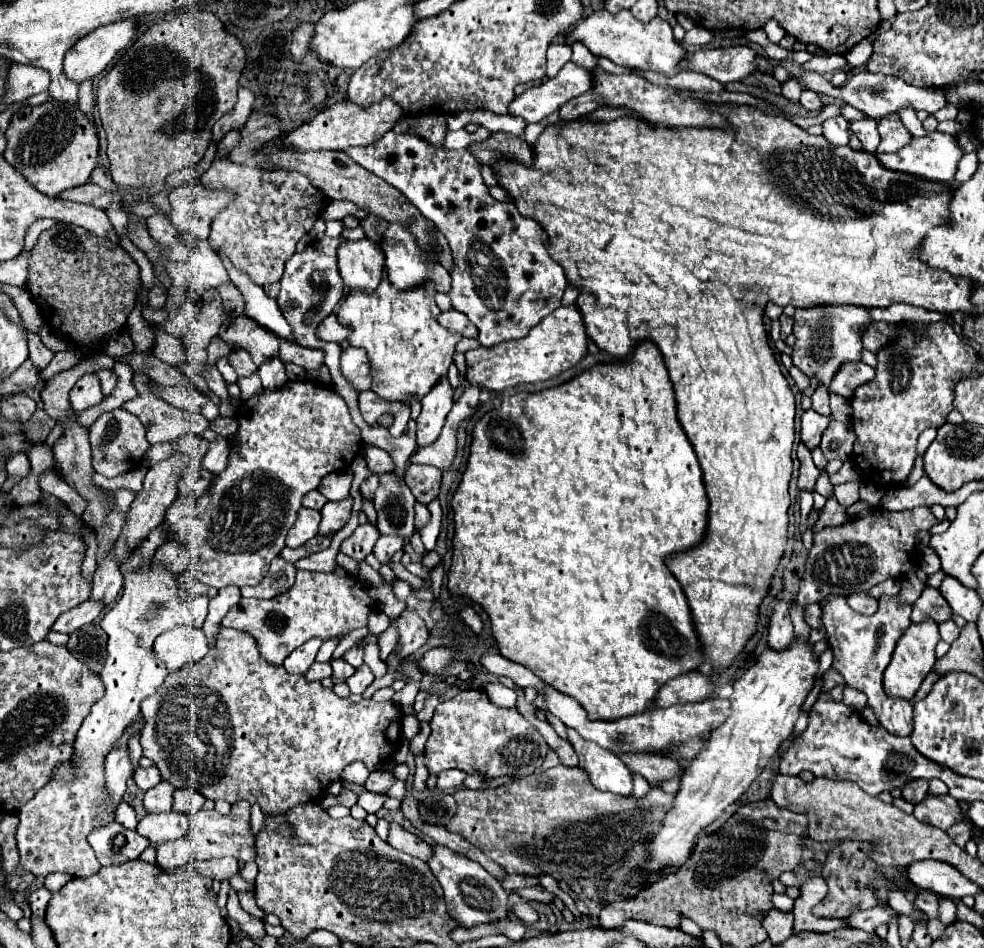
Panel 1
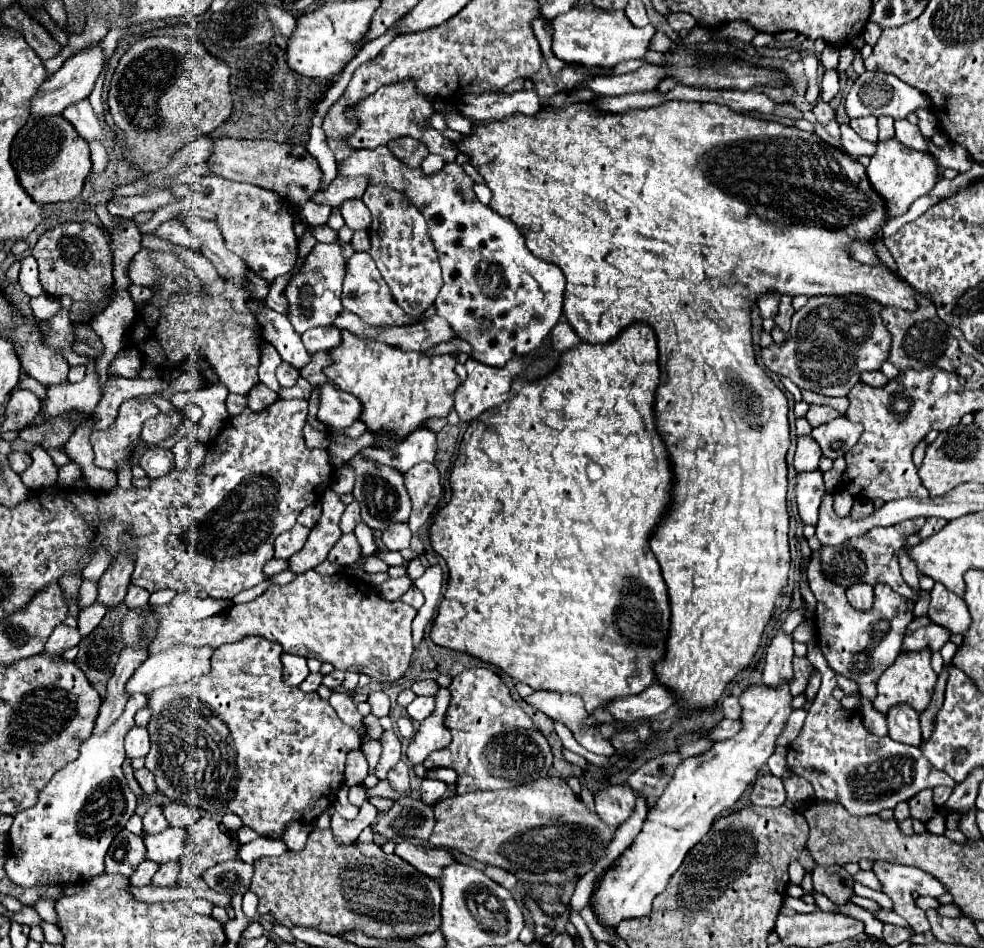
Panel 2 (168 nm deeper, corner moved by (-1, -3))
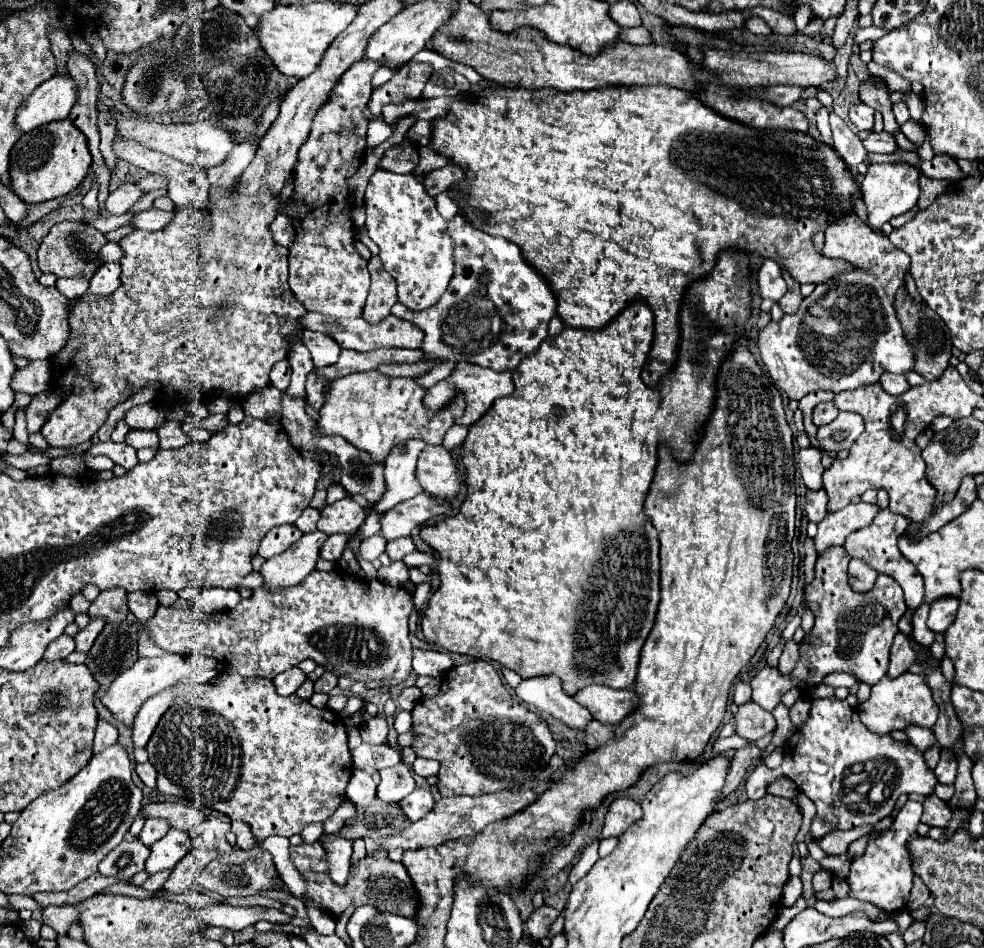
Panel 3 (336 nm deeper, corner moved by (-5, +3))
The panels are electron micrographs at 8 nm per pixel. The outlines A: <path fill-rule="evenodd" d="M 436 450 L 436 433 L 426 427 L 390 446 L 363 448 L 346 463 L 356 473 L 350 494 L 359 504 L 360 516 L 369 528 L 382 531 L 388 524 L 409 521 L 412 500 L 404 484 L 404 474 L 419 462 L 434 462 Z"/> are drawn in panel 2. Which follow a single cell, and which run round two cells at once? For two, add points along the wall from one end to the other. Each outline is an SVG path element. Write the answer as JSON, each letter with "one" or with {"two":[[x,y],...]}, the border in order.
{"A":{"two":[[360,453],[368,459],[396,469],[403,475]]}}

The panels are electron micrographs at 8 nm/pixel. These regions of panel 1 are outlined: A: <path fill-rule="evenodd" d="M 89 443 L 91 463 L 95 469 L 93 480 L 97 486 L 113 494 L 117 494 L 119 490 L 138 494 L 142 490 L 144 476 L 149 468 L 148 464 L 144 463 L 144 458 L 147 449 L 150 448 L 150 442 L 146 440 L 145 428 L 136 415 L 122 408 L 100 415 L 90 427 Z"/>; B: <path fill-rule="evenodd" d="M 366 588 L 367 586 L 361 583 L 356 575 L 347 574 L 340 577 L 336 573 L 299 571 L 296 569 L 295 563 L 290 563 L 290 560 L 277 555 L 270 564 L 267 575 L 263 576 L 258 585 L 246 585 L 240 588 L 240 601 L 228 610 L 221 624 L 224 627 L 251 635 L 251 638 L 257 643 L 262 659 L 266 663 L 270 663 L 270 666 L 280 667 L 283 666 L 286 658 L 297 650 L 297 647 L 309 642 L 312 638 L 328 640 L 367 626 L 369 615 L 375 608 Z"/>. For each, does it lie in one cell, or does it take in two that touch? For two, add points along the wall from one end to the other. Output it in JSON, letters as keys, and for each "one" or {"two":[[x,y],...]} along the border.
{"A":{"two":[[143,463],[113,477],[103,476],[98,472],[95,473]]},"B":{"two":[[298,570],[292,586],[284,593],[269,599],[241,597]]}}

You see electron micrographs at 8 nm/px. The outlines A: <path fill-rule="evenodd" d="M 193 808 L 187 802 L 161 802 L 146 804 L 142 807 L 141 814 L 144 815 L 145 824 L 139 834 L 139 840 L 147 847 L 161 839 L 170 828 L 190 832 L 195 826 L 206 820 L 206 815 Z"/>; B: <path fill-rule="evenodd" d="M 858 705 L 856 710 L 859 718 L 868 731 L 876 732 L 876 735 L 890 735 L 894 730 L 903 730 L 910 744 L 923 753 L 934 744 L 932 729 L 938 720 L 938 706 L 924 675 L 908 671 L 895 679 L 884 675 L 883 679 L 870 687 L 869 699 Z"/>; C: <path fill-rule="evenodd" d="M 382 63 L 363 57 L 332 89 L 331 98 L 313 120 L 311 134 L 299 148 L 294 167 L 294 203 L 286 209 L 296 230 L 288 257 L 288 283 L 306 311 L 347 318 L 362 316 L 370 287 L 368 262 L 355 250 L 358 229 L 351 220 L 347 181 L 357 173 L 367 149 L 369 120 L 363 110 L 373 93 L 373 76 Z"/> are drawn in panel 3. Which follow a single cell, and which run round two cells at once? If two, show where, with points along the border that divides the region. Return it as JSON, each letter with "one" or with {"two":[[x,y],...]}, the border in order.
{"A":{"two":[[145,819],[150,817],[163,818],[170,827]]},"B":{"two":[[931,729],[911,723],[905,730]]},"C":"one"}

